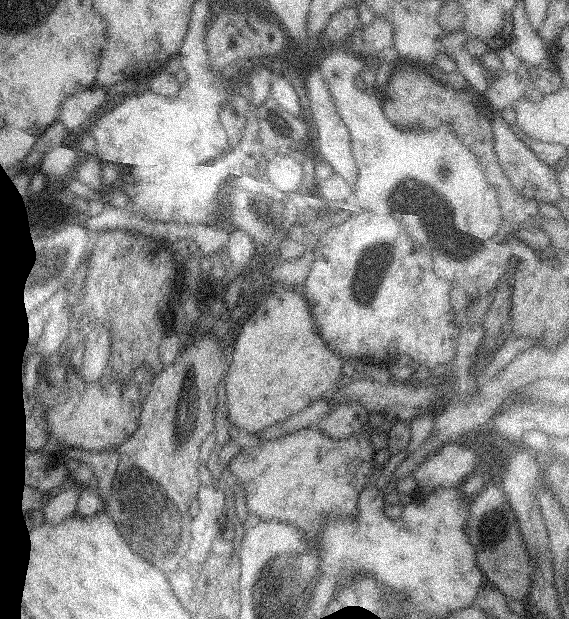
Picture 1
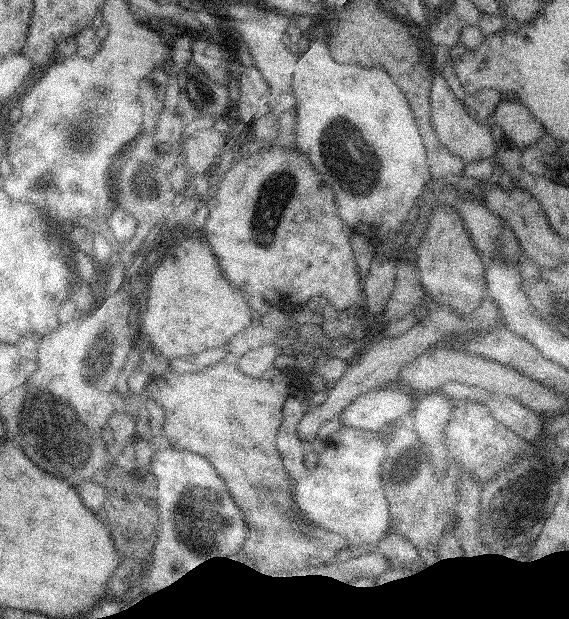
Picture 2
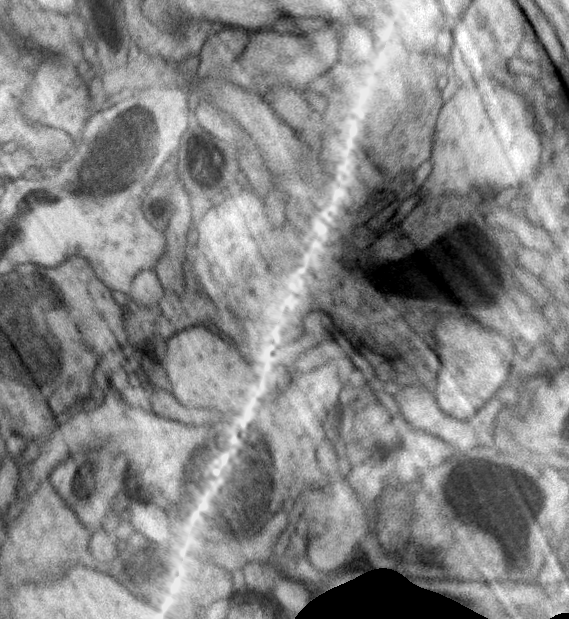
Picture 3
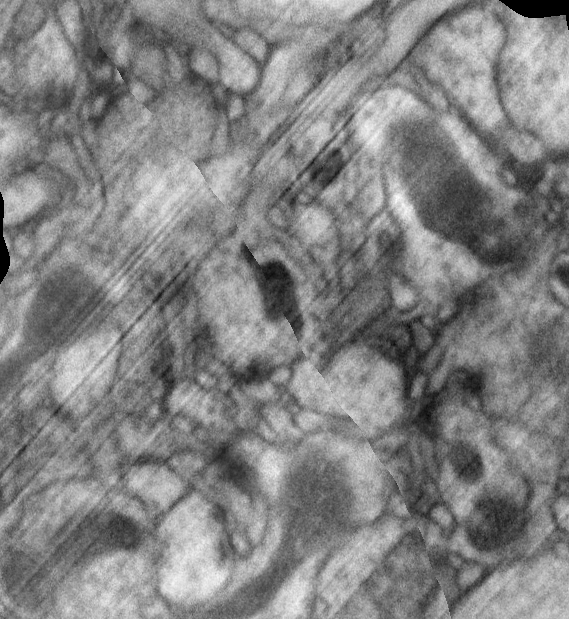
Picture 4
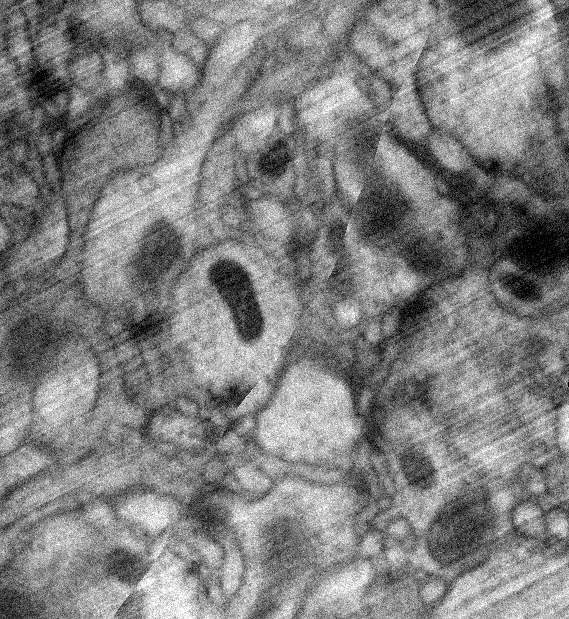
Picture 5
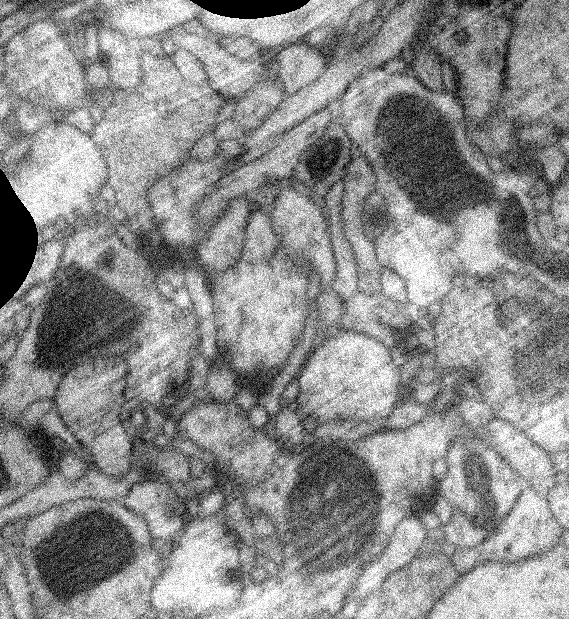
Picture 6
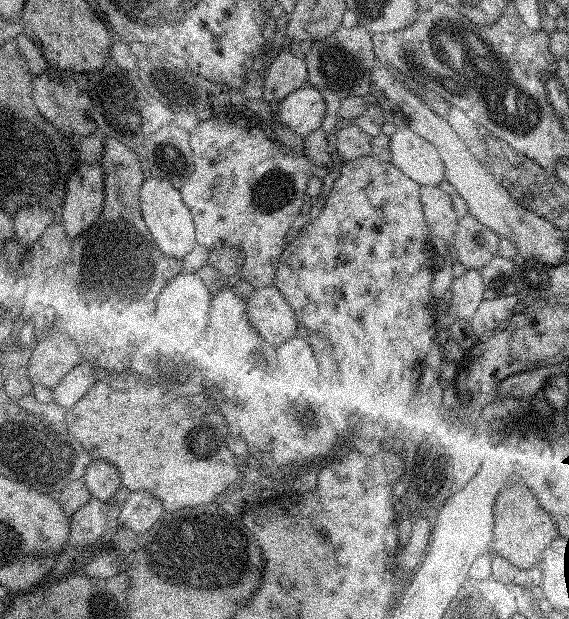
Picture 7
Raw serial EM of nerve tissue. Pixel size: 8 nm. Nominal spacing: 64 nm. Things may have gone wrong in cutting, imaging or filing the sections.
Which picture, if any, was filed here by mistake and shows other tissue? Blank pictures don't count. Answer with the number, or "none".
7

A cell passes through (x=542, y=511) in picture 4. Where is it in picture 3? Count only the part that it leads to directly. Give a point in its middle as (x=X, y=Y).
(x=44, y=543)

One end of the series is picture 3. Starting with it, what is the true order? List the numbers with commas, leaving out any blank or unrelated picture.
3, 6, 4, 5, 2, 1

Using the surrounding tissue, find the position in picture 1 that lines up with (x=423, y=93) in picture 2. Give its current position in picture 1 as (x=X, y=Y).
(x=490, y=147)

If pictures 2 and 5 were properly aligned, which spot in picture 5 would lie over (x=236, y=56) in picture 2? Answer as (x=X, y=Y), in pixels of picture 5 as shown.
(x=234, y=125)

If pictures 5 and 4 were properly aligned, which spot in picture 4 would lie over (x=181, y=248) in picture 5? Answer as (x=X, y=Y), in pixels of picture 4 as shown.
(x=214, y=223)

